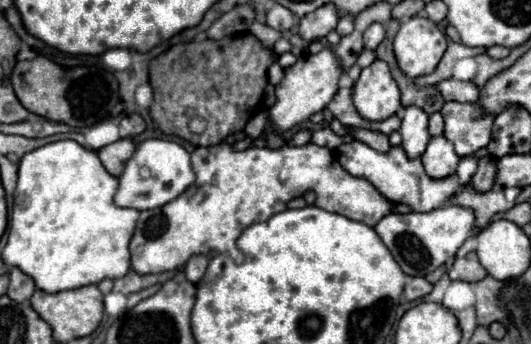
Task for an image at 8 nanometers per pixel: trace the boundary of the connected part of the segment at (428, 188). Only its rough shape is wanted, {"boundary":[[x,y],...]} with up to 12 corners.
{"boundary":[[360,140],[336,148],[352,176],[394,204],[430,212],[462,188],[432,180],[402,146],[372,150]]}

